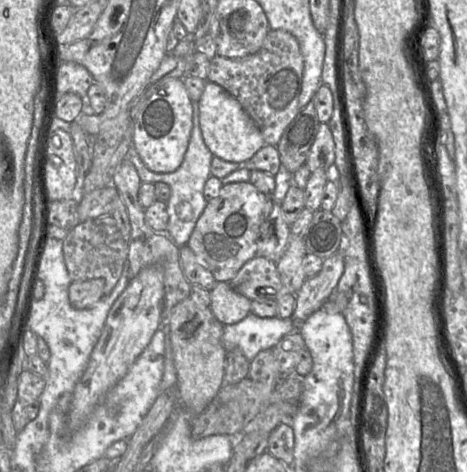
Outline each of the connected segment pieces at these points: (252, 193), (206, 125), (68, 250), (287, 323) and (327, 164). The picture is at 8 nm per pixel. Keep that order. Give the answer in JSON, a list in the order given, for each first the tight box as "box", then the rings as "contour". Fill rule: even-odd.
[{"box":[187,181,272,282],"contour":[[[250,181],[223,184],[219,195],[207,202],[187,245],[198,260],[211,271],[217,282],[230,282],[247,261],[258,255],[258,231],[271,213],[272,208],[272,196],[267,196],[259,191]]]},{"box":[198,81,266,162],"contour":[[[206,81],[198,106],[202,136],[214,156],[229,162],[243,162],[251,159],[259,149],[266,145],[259,128],[238,100],[220,85]]]},{"box":[63,215,129,296],"contour":[[[104,215],[77,223],[63,240],[63,254],[71,281],[101,278],[105,282],[103,296],[111,293],[128,259],[129,241],[126,241],[116,220]]]},{"box":[222,313,296,361],"contour":[[[250,313],[236,324],[224,325],[222,343],[227,351],[239,349],[248,361],[253,360],[262,350],[272,349],[285,335],[296,329],[296,323],[292,318],[268,317],[262,318]]]},{"box":[305,123,335,178],"contour":[[[320,123],[305,165],[310,172],[314,172],[317,169],[325,169],[327,172],[331,172],[332,178],[334,160],[335,143],[331,130],[327,123]]]}]

